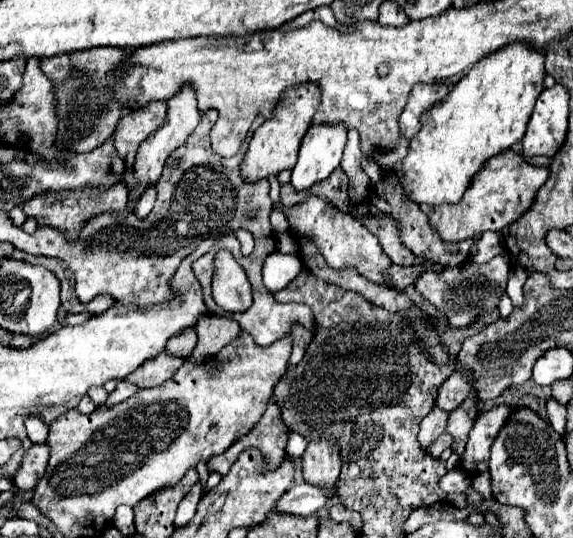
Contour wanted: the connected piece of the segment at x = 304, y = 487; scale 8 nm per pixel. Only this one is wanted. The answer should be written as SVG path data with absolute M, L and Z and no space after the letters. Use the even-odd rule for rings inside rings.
M337 482L333 486L313 486L313 484L299 484L287 490L279 502L275 504L277 512L309 516L325 508L325 504L337 494Z

